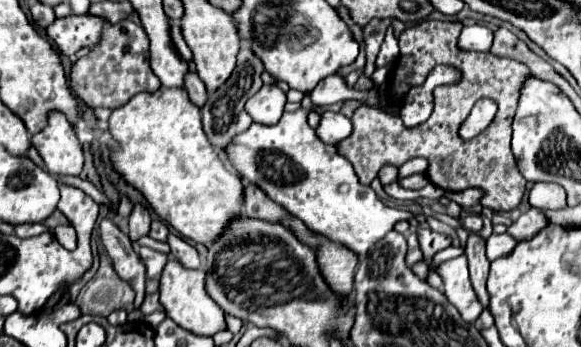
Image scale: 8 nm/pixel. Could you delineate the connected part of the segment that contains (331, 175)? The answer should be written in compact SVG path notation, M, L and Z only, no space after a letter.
M300 107L294 113L284 113L282 119L272 127L252 123L248 127L248 131L234 137L234 141L230 141L230 145L224 149L224 161L240 177L258 185L274 203L282 205L286 211L290 211L292 215L302 219L312 231L316 231L336 243L346 245L348 249L352 249L358 255L366 255L368 249L376 241L380 241L388 231L392 231L394 223L398 223L400 219L412 219L412 215L406 211L386 207L376 197L376 193L370 185L362 185L352 169L352 163L346 157L342 157L334 145L320 141L318 135L310 129L310 125L306 121L308 113L310 113L310 109L304 109L304 107Z

